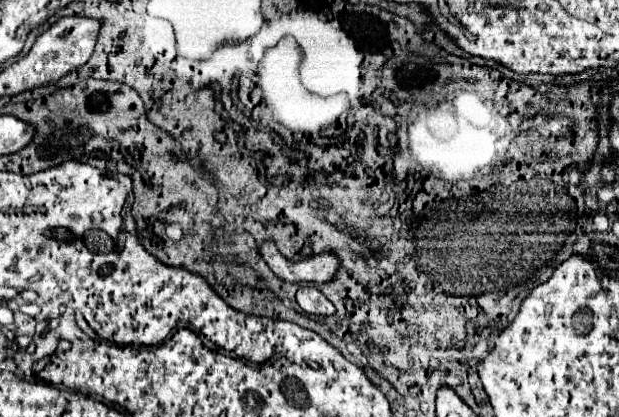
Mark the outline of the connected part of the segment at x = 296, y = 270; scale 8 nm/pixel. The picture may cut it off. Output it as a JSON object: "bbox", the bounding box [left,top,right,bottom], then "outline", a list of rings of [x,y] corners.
{"bbox":[259,241,339,283],"outline":[[[265,241],[259,247],[259,251],[261,251],[263,259],[269,263],[271,271],[289,283],[325,283],[335,275],[337,267],[339,267],[339,259],[331,257],[329,253],[317,255],[311,259],[303,259],[303,261],[289,261],[275,249],[275,245],[271,241]]]}

